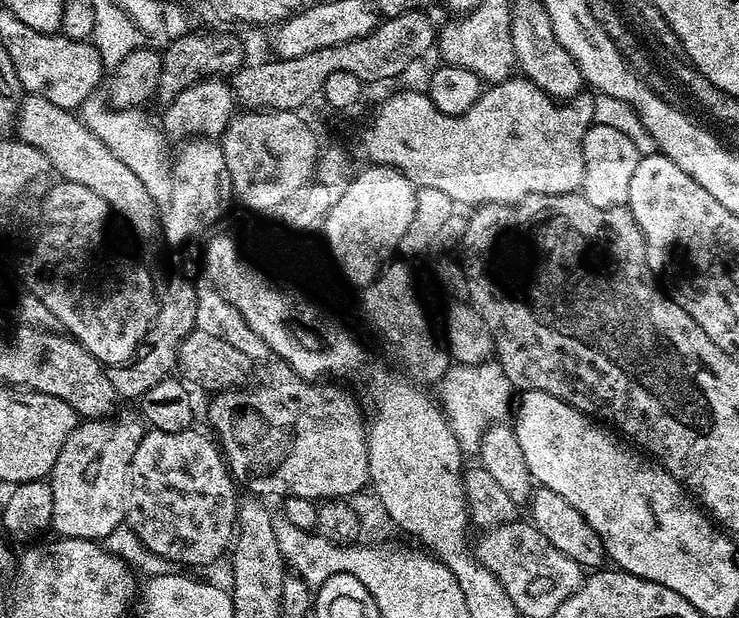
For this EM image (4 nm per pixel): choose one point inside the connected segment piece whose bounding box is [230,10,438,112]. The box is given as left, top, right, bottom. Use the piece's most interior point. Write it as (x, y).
(279, 85)

